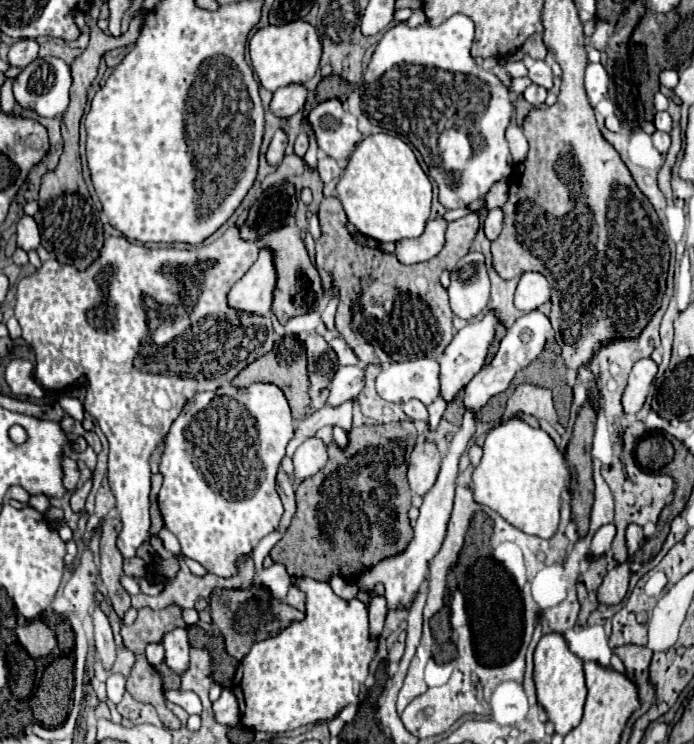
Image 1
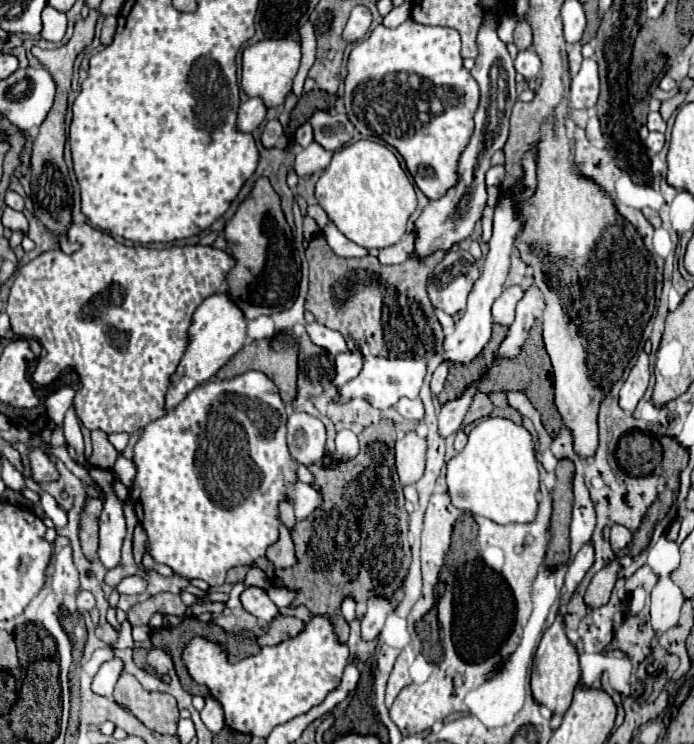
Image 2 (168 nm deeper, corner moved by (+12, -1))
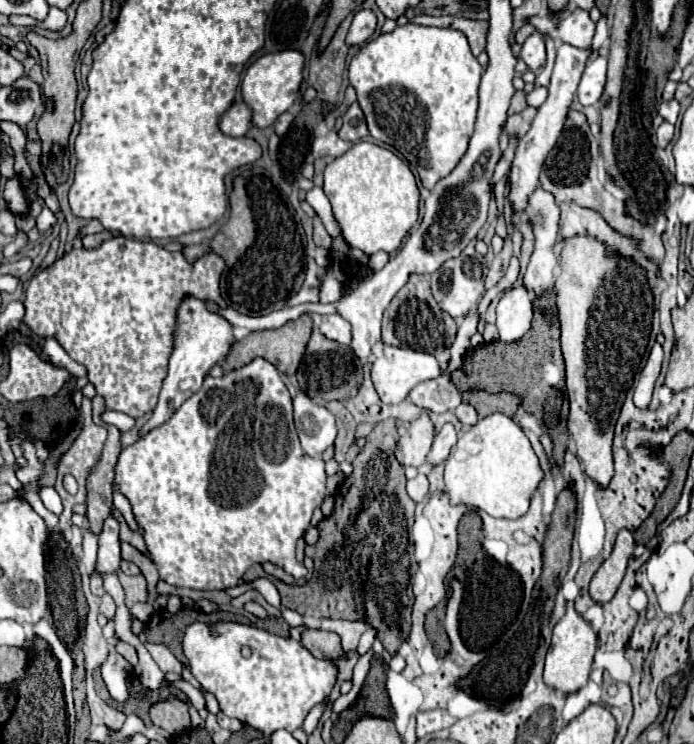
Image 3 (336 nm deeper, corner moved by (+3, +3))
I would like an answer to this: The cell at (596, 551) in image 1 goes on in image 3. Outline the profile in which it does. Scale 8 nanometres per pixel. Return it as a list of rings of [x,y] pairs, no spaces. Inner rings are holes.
[[[567,603],[565,617],[553,629],[553,641],[551,641],[551,647],[547,653],[547,661],[545,661],[545,675],[543,675],[545,683],[563,693],[573,693],[573,691],[581,689],[589,679],[595,649],[597,649],[597,633],[573,609],[573,603]]]

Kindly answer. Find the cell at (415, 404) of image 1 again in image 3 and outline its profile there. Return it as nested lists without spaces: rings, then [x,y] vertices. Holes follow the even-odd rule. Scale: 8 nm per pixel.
[[[443,373],[441,377],[429,379],[419,383],[409,399],[425,409],[425,411],[433,411],[433,413],[445,413],[445,411],[455,411],[455,407],[463,401],[461,399],[461,391],[451,383],[451,375]]]

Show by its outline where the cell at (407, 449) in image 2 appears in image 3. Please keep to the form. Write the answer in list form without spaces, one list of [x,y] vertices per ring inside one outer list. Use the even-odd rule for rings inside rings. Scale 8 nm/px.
[[[421,413],[405,431],[405,435],[399,439],[397,449],[395,449],[395,457],[399,459],[401,465],[413,465],[413,467],[421,467],[425,463],[425,457],[433,445],[433,423],[429,419],[427,413]]]

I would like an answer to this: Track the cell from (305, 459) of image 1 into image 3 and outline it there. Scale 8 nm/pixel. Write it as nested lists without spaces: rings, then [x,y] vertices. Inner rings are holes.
[[[297,393],[293,397],[293,415],[303,451],[307,455],[319,457],[329,445],[333,445],[337,435],[335,417],[323,405],[317,405],[307,395]]]

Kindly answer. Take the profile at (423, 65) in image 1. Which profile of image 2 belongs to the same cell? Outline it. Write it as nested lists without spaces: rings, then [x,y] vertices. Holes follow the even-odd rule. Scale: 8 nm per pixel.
[[[414,19],[396,29],[378,25],[366,41],[350,51],[344,101],[350,105],[348,119],[360,135],[384,141],[400,151],[418,189],[428,199],[440,199],[456,185],[456,165],[460,153],[468,147],[474,129],[474,113],[480,103],[480,89],[462,65],[460,33],[448,27],[420,25]]]

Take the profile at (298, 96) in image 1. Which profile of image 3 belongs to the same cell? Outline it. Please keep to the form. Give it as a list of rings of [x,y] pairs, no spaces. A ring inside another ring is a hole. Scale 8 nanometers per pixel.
[[[233,101],[233,105],[221,115],[219,129],[229,137],[243,137],[251,127],[251,109],[243,101]]]

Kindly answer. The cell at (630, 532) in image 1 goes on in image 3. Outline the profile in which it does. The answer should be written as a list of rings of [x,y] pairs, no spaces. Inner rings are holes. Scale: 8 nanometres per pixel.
[[[627,529],[619,531],[611,555],[603,561],[603,565],[597,569],[597,573],[593,575],[593,579],[589,583],[589,595],[593,601],[603,605],[613,599],[613,595],[625,575],[627,561],[631,557],[633,549],[635,549],[633,533]]]

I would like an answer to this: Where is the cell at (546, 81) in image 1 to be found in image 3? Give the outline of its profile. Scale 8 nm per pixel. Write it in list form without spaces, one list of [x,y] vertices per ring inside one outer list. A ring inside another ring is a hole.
[[[533,31],[527,37],[527,41],[521,47],[521,55],[519,57],[527,63],[527,67],[531,71],[537,71],[539,67],[545,65],[547,53],[545,53],[545,37],[543,37],[541,31]]]

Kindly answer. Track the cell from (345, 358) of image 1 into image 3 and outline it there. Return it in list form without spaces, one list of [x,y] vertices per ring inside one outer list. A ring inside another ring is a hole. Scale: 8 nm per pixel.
[[[313,313],[311,319],[313,319],[313,325],[319,327],[319,331],[325,337],[329,337],[337,343],[343,343],[343,345],[351,343],[351,325],[341,315],[317,315],[317,313]]]

